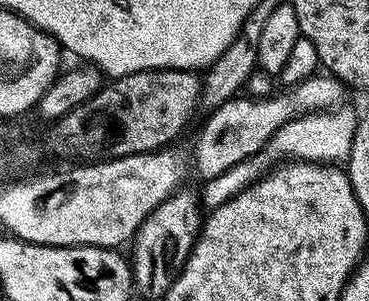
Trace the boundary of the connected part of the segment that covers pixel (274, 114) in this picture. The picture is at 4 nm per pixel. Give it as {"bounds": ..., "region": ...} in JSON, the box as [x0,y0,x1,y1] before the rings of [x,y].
{"bounds":[194,74,348,181],"region":[[[315,74],[280,92],[265,98],[235,98],[224,102],[207,115],[210,117],[207,118],[206,125],[199,130],[198,137],[194,140],[194,168],[202,175],[203,181],[216,178],[229,168],[235,168],[240,162],[244,162],[244,158],[263,151],[281,133],[282,127],[289,120],[296,120],[309,112],[337,109],[345,101],[342,99],[348,94],[348,88],[335,76]]]}

